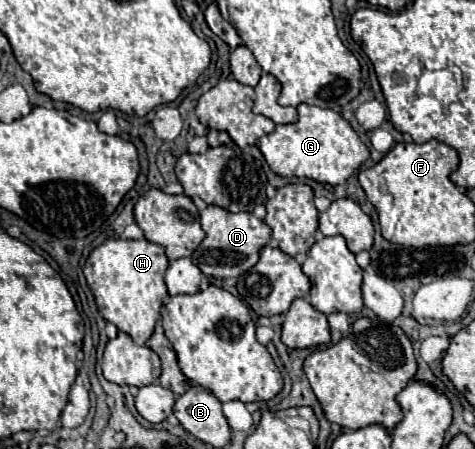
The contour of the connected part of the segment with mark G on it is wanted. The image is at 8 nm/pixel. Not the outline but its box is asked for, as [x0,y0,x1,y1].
[259,105,369,183]

